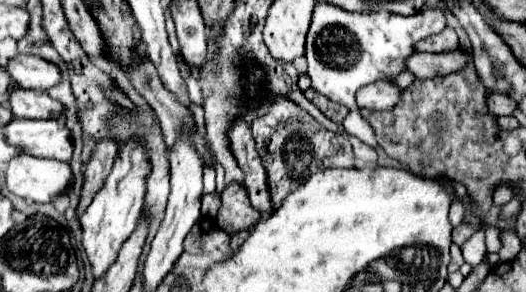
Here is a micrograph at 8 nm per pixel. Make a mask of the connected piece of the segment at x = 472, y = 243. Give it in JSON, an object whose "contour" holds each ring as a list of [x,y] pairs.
{"contour":[[[486,225],[483,226],[483,229],[474,233],[461,247],[464,261],[473,267],[482,262],[487,251],[484,234],[485,227]]]}

